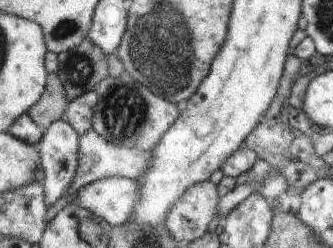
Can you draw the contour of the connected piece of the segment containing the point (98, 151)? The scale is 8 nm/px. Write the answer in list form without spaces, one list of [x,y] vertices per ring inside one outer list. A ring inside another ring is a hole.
[[[93,128],[89,129],[87,133],[83,133],[83,135],[79,136],[78,165],[77,171],[75,171],[75,177],[73,177],[73,181],[69,183],[67,193],[59,198],[57,203],[48,206],[47,221],[53,219],[53,215],[55,215],[59,209],[63,209],[65,205],[71,203],[71,200],[77,197],[78,191],[85,186],[89,186],[89,183],[115,176],[137,180],[145,171],[147,171],[147,169],[149,169],[151,159],[153,159],[153,150],[143,151],[142,149],[129,148],[109,143],[108,140],[103,139],[103,137],[101,137]]]

